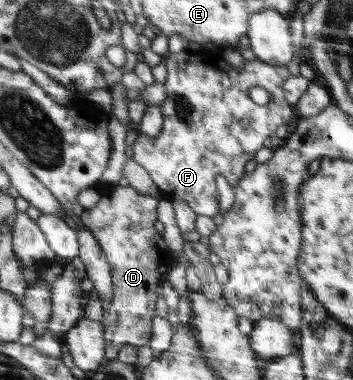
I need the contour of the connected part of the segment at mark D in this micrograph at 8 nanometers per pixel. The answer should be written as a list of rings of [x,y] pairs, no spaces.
[[[115,186],[109,196],[102,196],[100,201],[90,209],[84,209],[79,224],[88,228],[100,244],[103,254],[105,254],[107,263],[110,266],[112,274],[113,300],[110,306],[104,310],[101,320],[106,325],[106,359],[115,360],[118,358],[119,349],[123,345],[145,346],[152,337],[151,318],[153,318],[153,308],[155,308],[155,286],[157,282],[167,274],[169,264],[173,264],[173,254],[161,235],[155,229],[155,222],[158,220],[156,208],[161,197],[152,197],[132,186]]]

